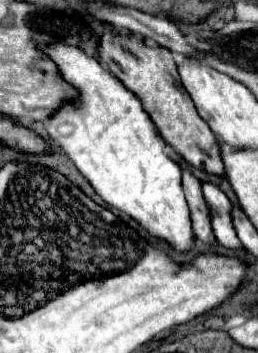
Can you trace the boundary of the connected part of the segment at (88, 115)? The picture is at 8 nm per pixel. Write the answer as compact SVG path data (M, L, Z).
M65 44L43 46L55 60L61 76L81 90L79 106L63 106L49 122L47 134L61 146L93 190L115 210L133 218L149 236L169 244L177 254L195 250L191 212L181 186L181 168L171 160L165 142L157 136L141 102L115 80L95 56Z

